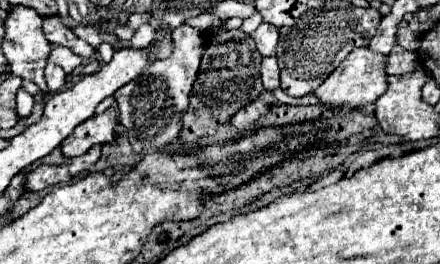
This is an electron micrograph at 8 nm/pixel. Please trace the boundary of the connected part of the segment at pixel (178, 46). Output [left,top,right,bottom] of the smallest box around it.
[114,24,208,154]

